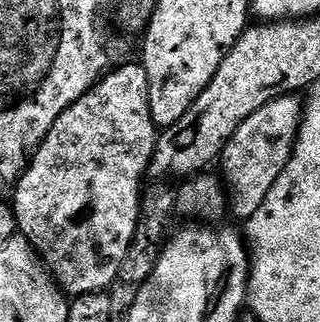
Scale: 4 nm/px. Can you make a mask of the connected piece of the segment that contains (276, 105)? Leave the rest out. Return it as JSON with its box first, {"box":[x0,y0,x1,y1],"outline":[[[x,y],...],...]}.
{"box":[219,94,303,221],"outline":[[[296,94],[280,95],[277,99],[267,101],[263,109],[255,109],[255,113],[251,113],[251,117],[247,117],[247,121],[235,129],[221,151],[219,175],[227,192],[228,210],[238,221],[250,219],[259,213],[259,205],[267,201],[267,193],[271,193],[287,161],[291,161],[302,114],[303,103]]]}

